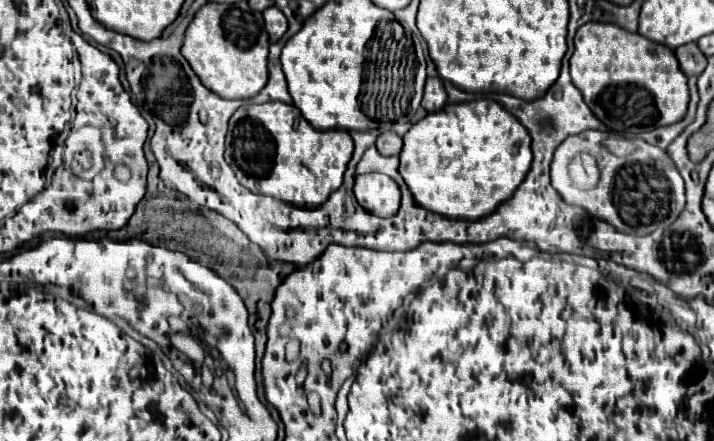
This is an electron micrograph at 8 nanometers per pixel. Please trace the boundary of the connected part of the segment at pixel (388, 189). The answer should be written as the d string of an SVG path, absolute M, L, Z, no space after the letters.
M383 173L357 175L353 193L357 197L357 203L377 217L393 217L399 211L401 193L397 183L389 175Z

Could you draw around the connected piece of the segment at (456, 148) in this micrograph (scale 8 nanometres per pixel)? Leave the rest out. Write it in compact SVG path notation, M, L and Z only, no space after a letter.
M479 99L471 103L449 103L437 113L429 113L417 121L403 137L405 145L401 151L399 173L413 193L415 201L427 209L449 219L481 219L491 215L503 201L507 201L521 185L531 169L531 137L527 129L509 115L493 99Z

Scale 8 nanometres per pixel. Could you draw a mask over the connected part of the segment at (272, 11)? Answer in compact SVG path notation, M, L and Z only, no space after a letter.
M269 7L263 11L263 19L265 19L265 29L269 33L269 41L277 43L283 37L283 33L287 31L285 15L277 7Z

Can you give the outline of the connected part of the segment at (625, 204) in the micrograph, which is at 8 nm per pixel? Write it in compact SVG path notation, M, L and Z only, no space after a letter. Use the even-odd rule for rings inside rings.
M585 131L567 137L555 149L551 185L565 203L583 207L593 217L631 235L649 235L659 227L669 227L685 207L685 187L673 159L663 149L649 145L643 139L627 139L617 133ZM577 153L589 153L597 161L601 177L593 189L575 187L569 177L569 165Z

